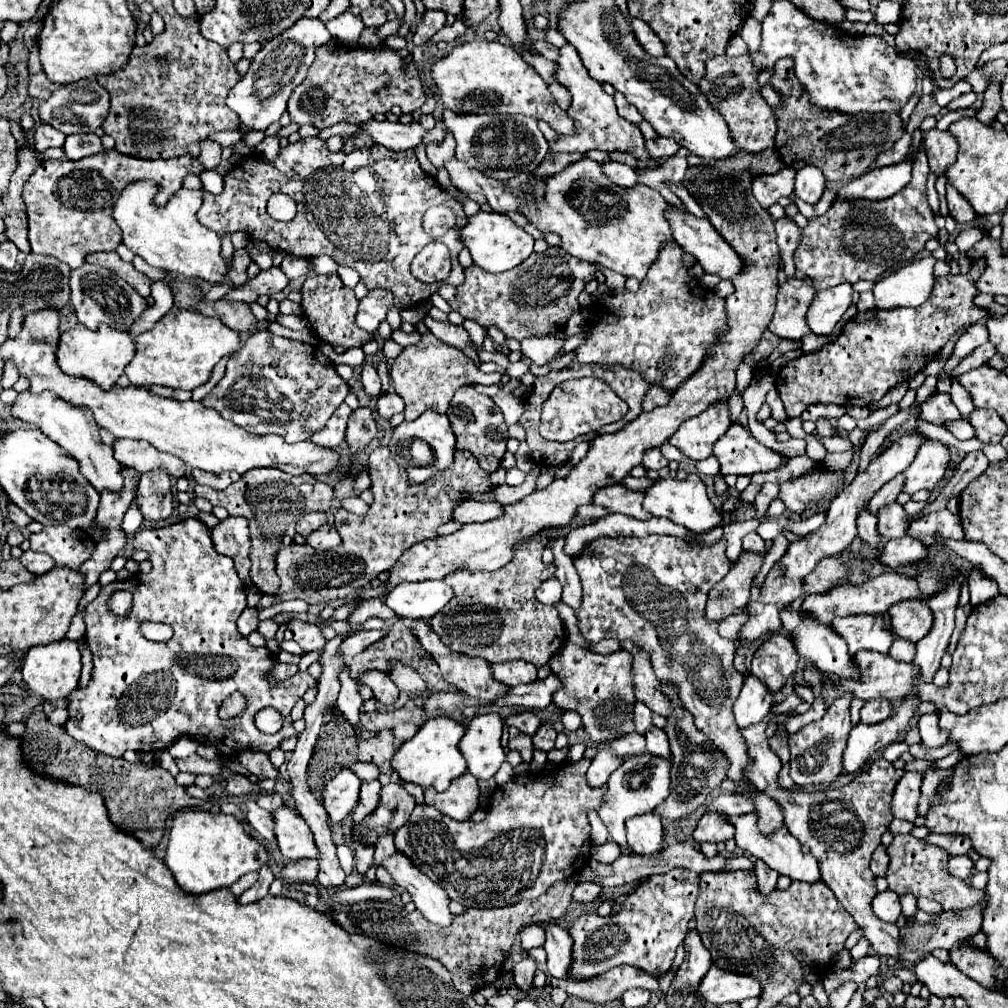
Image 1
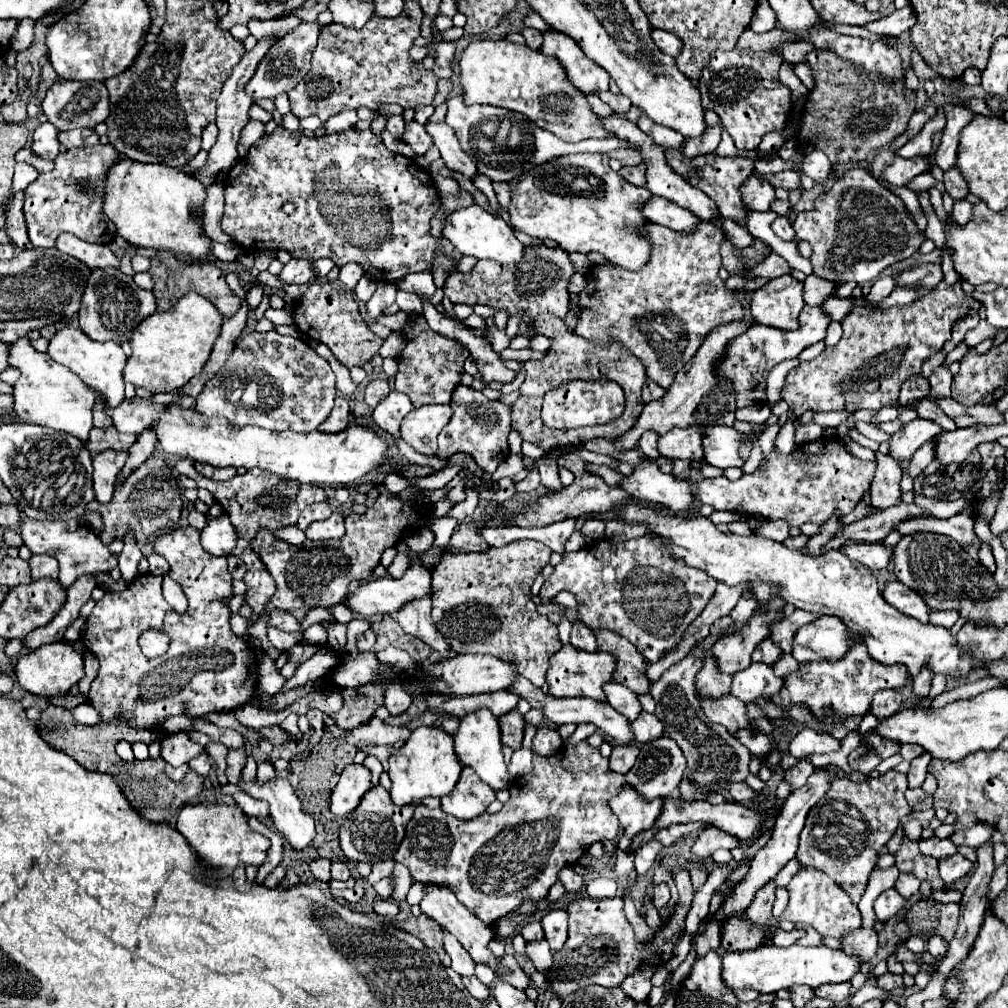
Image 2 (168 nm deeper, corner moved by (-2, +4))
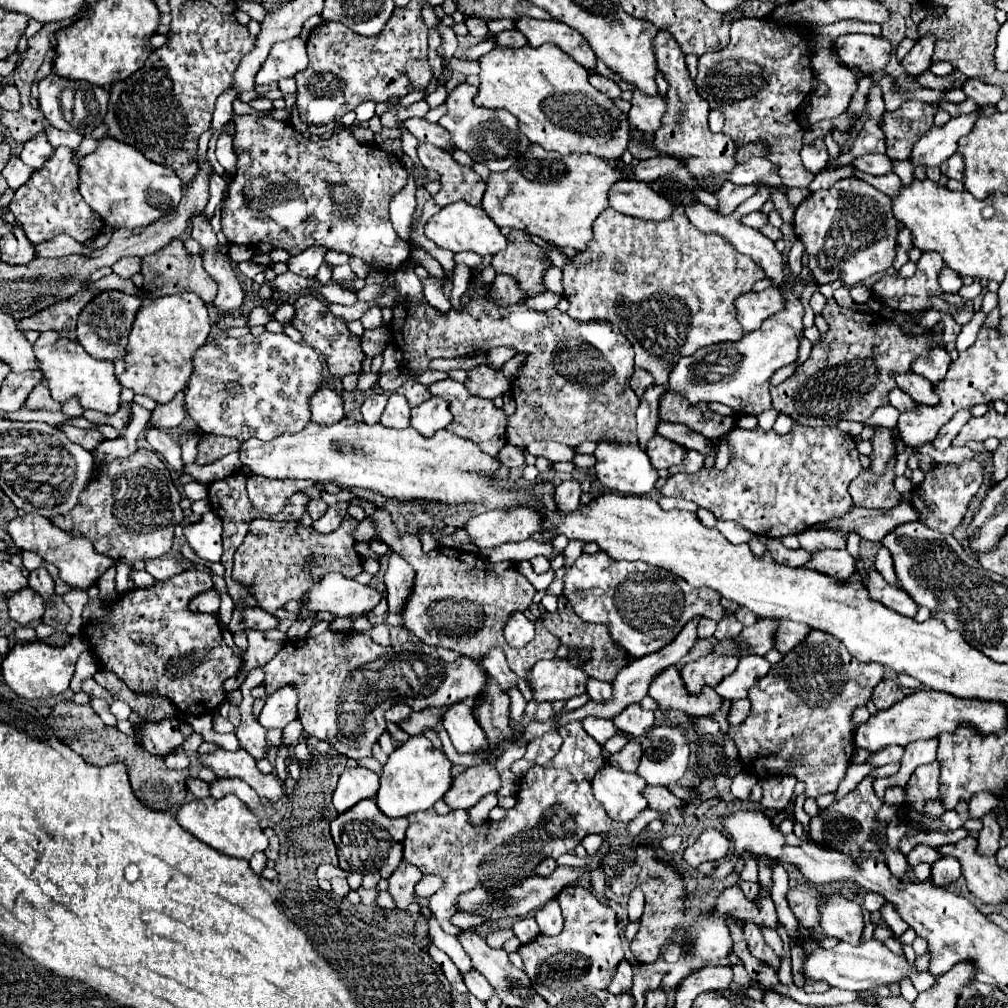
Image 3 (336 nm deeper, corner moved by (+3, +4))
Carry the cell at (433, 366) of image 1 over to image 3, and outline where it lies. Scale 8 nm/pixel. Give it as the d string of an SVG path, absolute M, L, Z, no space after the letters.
M492 285L474 287L470 301L462 309L446 313L430 307L426 301L422 305L410 301L394 305L392 339L402 349L404 369L412 375L398 393L416 407L432 397L428 387L416 381L432 359L464 357L464 349L470 347L476 353L486 353L494 347L512 347L516 353L525 353L526 361L512 381L516 413L508 419L506 439L510 445L524 449L536 439L552 439L568 447L602 439L636 443L634 413L638 397L630 389L634 349L618 325L606 321L578 323L556 307L550 311L534 311L526 303L500 307L490 299L490 289Z

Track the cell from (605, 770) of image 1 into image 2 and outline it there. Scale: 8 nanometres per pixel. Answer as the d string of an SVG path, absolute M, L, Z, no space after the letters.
M615 745L609 757L609 769L615 773L627 773L635 763L639 749L635 745Z

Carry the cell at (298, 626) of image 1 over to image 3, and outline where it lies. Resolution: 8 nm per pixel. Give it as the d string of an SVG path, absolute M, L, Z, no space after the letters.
M246 607L242 611L234 609L232 619L230 619L230 631L244 631L244 629L260 629L268 631L278 625L276 617L272 613L262 611L260 607Z

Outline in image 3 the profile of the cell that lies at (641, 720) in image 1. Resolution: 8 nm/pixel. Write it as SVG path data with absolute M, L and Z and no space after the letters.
M590 677L586 681L586 693L594 701L608 701L612 697L612 685L606 683L606 681L598 681L598 679Z

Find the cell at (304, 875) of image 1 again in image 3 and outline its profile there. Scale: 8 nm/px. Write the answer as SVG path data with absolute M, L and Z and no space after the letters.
M320 865L316 871L318 879L332 879L332 877L346 877L346 873L340 867L332 867L332 865Z

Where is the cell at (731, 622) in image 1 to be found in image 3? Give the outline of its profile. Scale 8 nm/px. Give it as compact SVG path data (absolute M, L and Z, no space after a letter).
M700 619L700 623L698 623L698 639L710 639L712 635L714 635L714 631L716 631L716 621L712 621L712 619Z

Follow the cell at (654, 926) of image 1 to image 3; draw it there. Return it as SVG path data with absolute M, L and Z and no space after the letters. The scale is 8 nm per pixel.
M574 885L564 887L556 899L564 915L562 933L556 937L540 935L516 951L524 961L524 973L528 975L532 987L552 1007L556 1007L572 987L584 985L592 989L606 989L618 969L618 963L624 959L620 929L612 907L604 907L594 893Z

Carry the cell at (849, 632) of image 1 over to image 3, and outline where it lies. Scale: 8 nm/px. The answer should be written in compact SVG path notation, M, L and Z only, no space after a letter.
M778 619L778 627L774 631L774 647L784 655L792 651L798 643L802 643L808 633L810 633L808 625L788 621L788 619Z

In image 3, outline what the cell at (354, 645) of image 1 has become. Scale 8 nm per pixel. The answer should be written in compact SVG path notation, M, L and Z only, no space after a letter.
M286 685L276 693L266 697L266 703L258 715L258 723L264 729L284 729L292 719L296 719L296 689Z

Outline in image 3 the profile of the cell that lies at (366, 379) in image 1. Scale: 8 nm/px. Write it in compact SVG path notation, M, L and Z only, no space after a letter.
M374 393L370 397L366 397L364 405L362 405L362 417L366 425L374 425L380 421L380 415L384 413L388 395L386 393Z

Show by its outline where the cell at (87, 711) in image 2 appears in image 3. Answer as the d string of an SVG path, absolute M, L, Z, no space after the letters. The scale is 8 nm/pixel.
M114 701L112 703L112 715L116 719L128 719L130 713L132 713L132 709L130 709L130 705L126 701Z

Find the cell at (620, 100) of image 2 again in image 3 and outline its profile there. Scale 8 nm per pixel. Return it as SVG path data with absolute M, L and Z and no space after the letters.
M600 73L590 75L590 83L592 83L598 91L602 91L602 93L610 95L612 99L618 99L618 97L620 97L620 93L622 93L622 89L620 89L612 79L608 79L608 77L600 75Z

